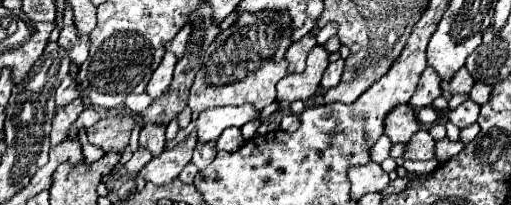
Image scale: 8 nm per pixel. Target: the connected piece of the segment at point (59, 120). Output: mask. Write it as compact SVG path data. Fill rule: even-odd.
M80 98L66 104L64 110L58 110L58 114L54 116L54 122L52 122L52 134L50 134L52 144L64 142L68 138L68 130L72 128L76 118L82 114L82 110L84 110L84 106L82 106Z

